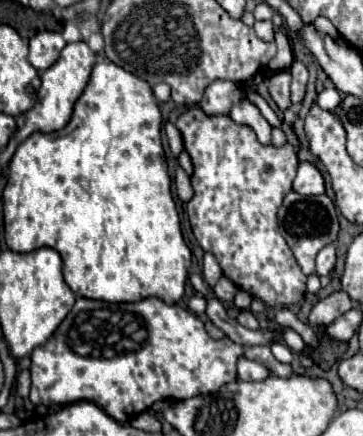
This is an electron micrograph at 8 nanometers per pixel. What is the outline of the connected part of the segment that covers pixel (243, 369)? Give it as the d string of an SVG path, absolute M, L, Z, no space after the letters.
M239 359L237 373L243 381L263 381L271 375L271 371L265 365L261 365L257 361L249 361L249 359Z

